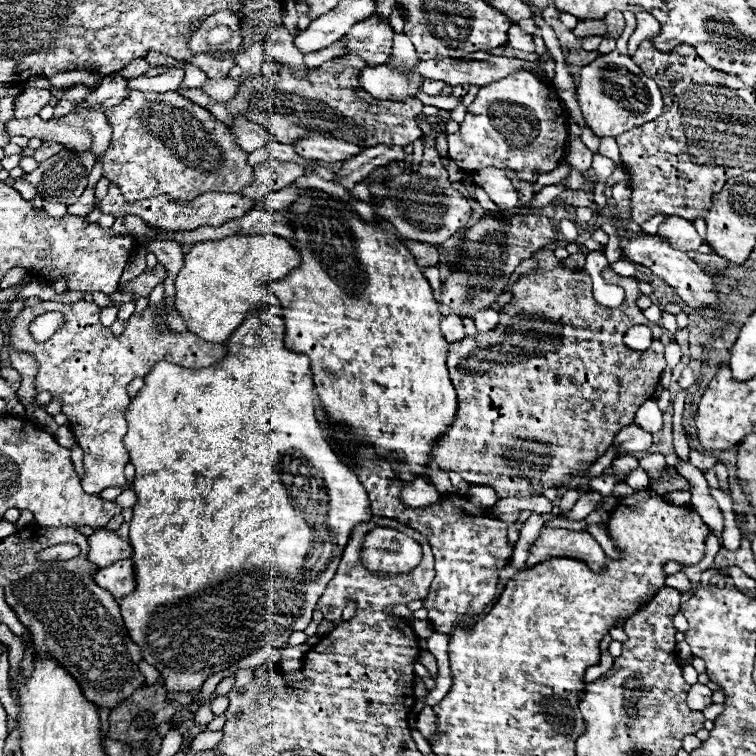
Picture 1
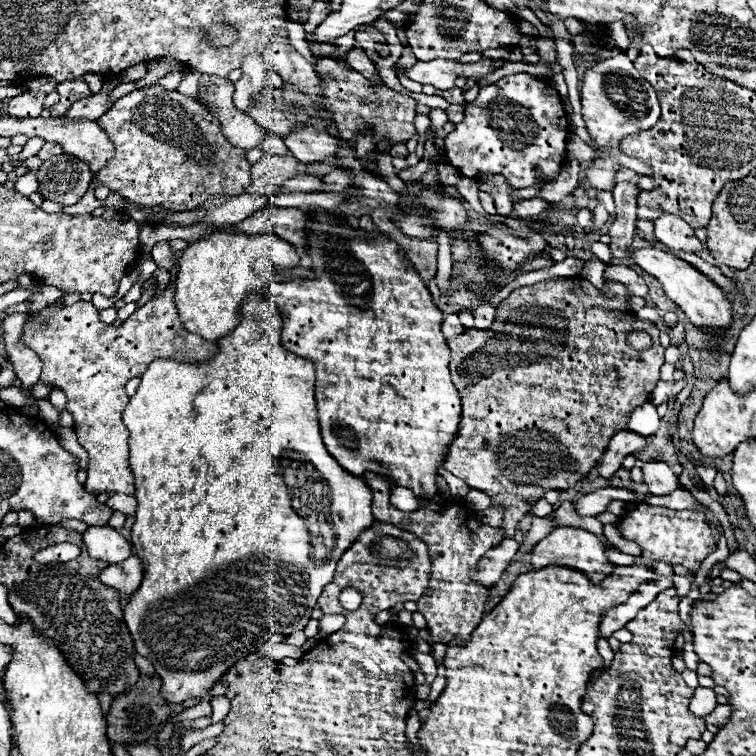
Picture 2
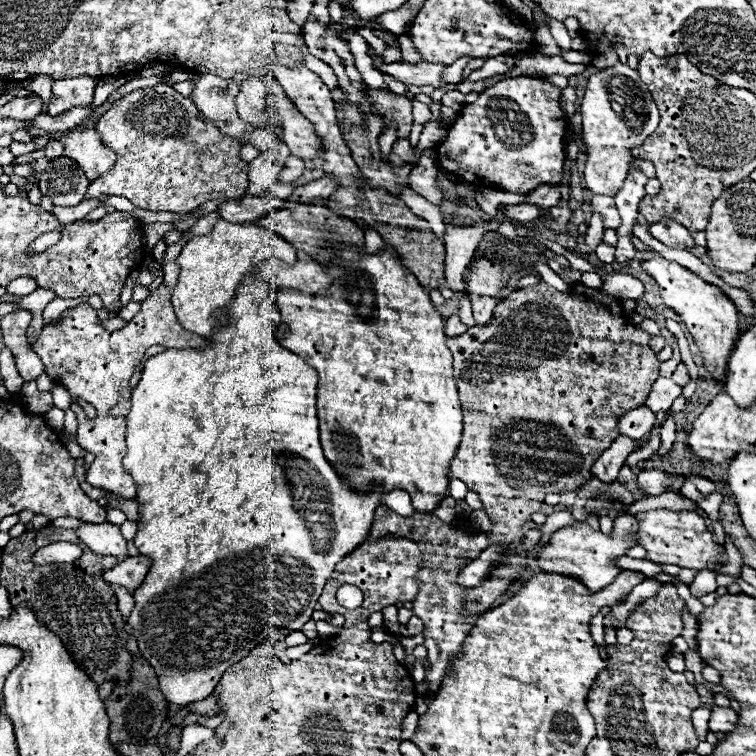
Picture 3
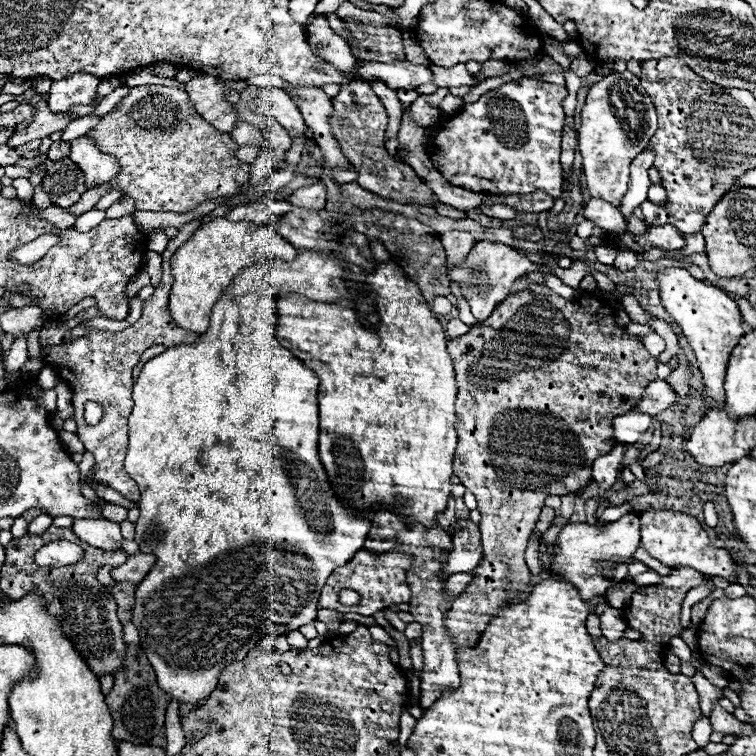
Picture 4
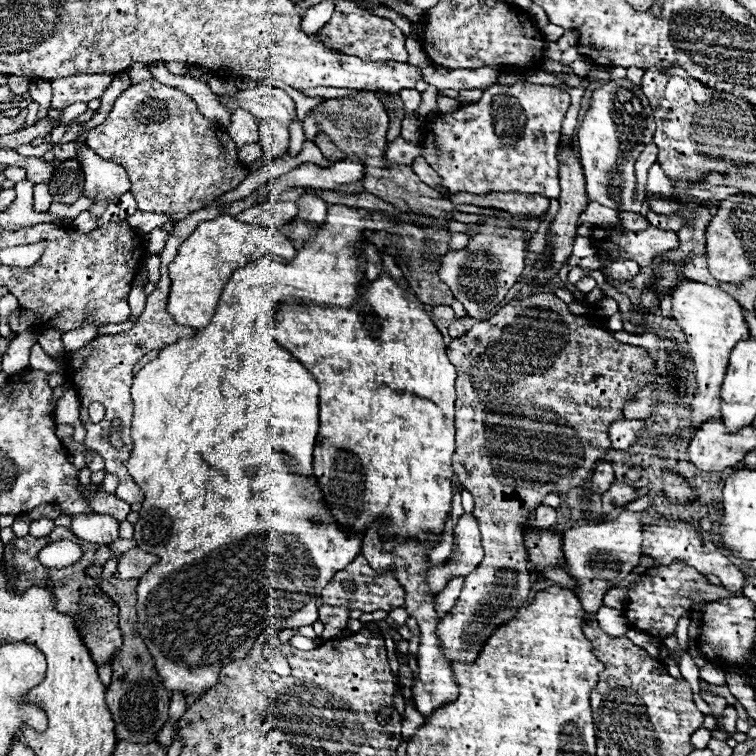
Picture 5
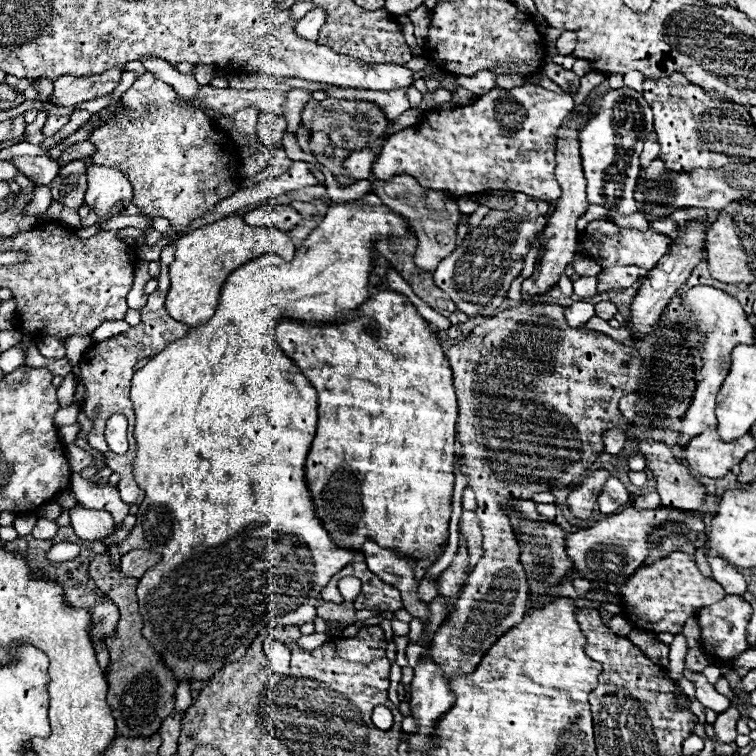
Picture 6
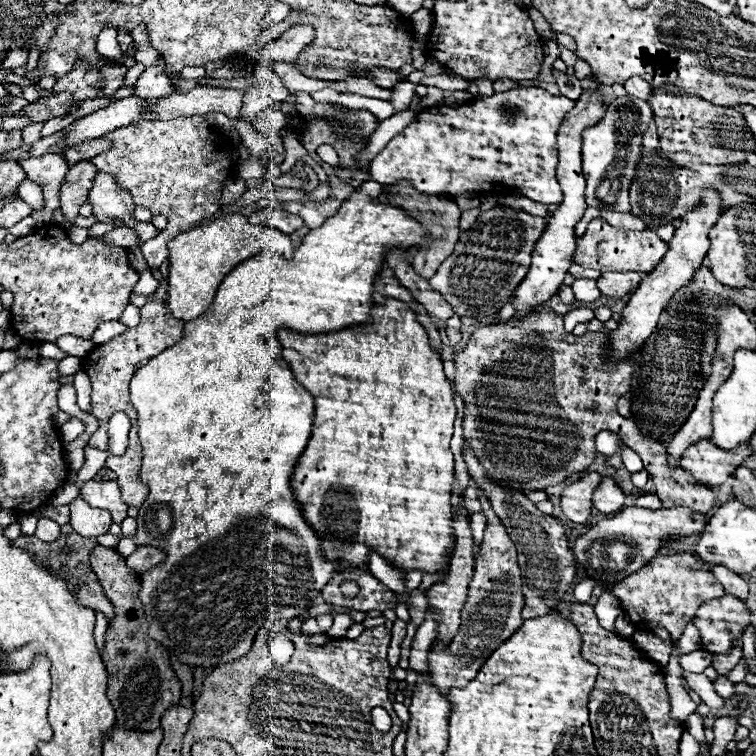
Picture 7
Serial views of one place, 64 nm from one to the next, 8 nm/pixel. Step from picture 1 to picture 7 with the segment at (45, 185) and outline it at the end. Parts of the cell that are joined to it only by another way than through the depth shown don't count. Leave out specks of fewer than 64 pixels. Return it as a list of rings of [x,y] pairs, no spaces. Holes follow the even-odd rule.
[[[92,162],[74,164],[68,170],[66,182],[60,188],[60,208],[62,208],[68,224],[74,222],[80,206],[88,200],[88,192],[94,184],[94,178],[96,178],[96,166]]]

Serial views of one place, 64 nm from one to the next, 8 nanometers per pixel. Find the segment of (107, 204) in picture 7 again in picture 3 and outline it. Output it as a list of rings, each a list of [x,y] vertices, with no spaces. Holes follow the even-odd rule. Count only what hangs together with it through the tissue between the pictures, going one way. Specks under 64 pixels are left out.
[[[94,128],[84,130],[84,132],[74,132],[74,134],[56,134],[54,140],[64,142],[64,154],[72,160],[78,162],[78,166],[86,172],[90,182],[96,178],[104,176],[106,172],[112,170],[116,162],[116,152],[106,148]]]

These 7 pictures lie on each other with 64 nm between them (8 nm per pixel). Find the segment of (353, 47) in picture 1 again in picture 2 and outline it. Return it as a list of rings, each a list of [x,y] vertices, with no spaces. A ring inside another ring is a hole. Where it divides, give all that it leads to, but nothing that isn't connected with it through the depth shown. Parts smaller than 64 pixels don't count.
[[[368,26],[368,30],[366,30],[366,32],[358,32],[358,34],[356,34],[356,42],[364,46],[366,56],[368,56],[370,60],[380,58],[380,56],[374,52],[374,46],[376,46],[376,44],[386,44],[384,36],[382,36],[380,32],[376,32],[376,28],[374,28],[374,26]]]

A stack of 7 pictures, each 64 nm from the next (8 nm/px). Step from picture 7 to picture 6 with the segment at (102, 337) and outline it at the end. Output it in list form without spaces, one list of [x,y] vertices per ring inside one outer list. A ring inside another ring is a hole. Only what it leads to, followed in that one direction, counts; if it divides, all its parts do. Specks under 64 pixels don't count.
[[[106,321],[102,323],[96,330],[91,334],[93,342],[99,342],[104,339],[116,336],[118,334],[127,332],[130,329],[127,323],[118,324],[116,321],[113,324],[113,321]]]

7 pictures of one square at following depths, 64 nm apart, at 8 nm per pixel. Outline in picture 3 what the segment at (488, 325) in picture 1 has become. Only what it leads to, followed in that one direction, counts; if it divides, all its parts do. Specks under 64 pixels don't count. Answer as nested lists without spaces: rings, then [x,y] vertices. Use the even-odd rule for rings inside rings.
[[[484,250],[484,254],[474,260],[472,264],[468,264],[468,274],[464,276],[464,282],[466,282],[466,294],[470,296],[472,300],[472,312],[474,312],[474,318],[476,318],[476,324],[482,326],[482,324],[488,324],[492,320],[492,310],[494,306],[506,296],[504,294],[504,288],[508,286],[510,278],[520,272],[520,270],[536,270],[542,280],[546,284],[550,284],[552,288],[556,290],[562,290],[562,292],[570,292],[570,286],[564,284],[550,268],[542,268],[542,262],[528,262],[524,258],[518,258],[518,256],[506,256],[506,254],[490,254],[488,250]]]

